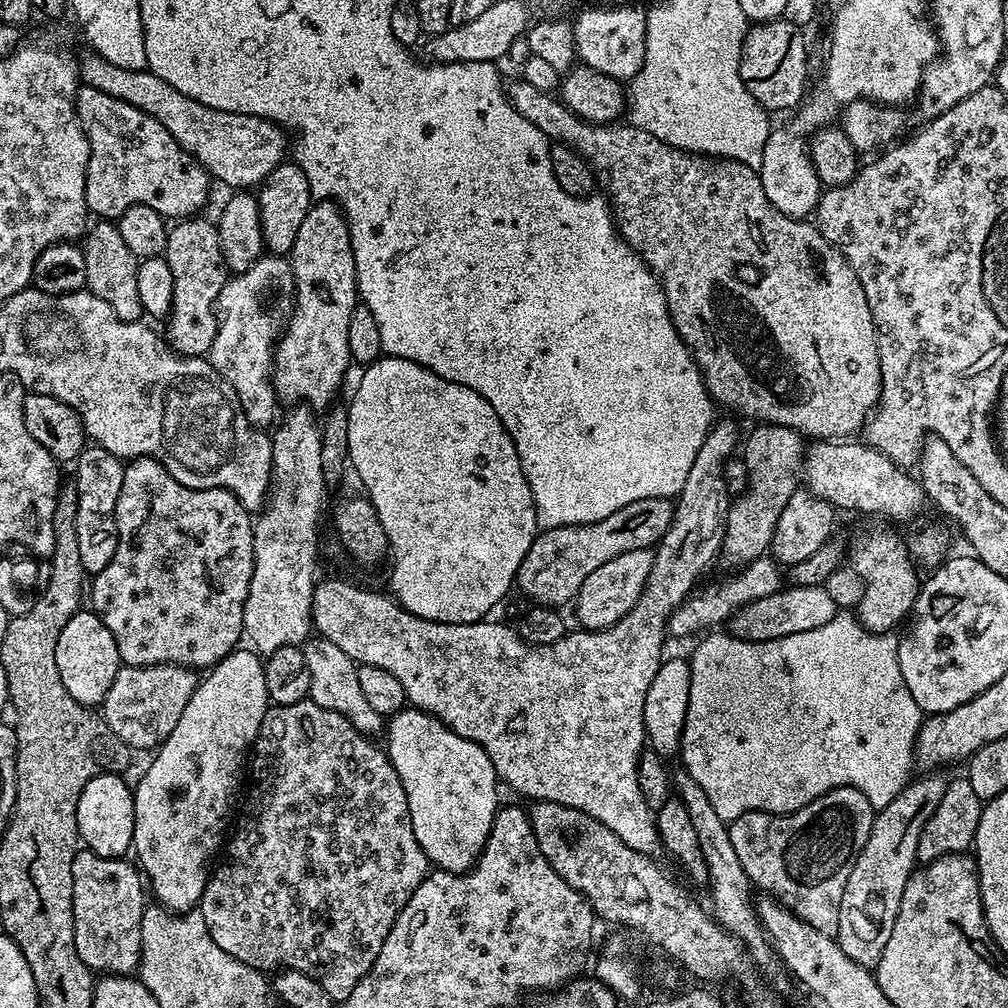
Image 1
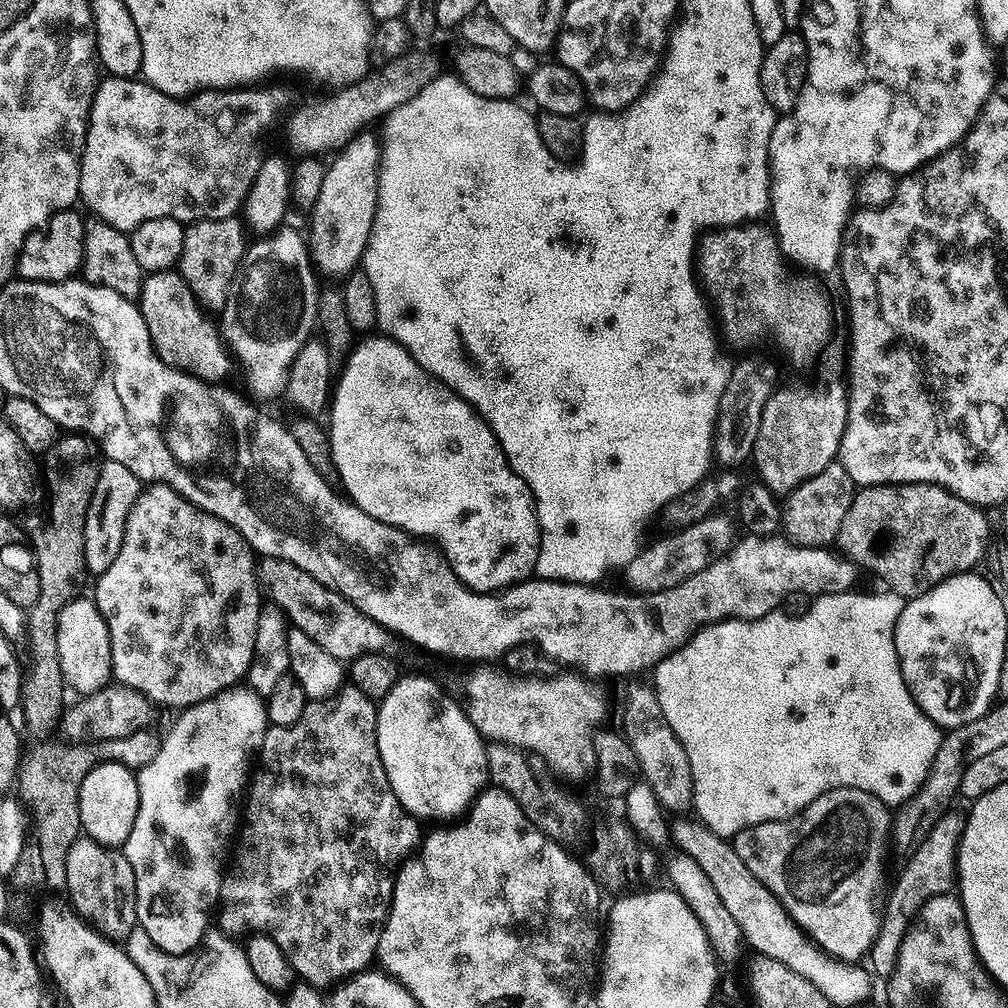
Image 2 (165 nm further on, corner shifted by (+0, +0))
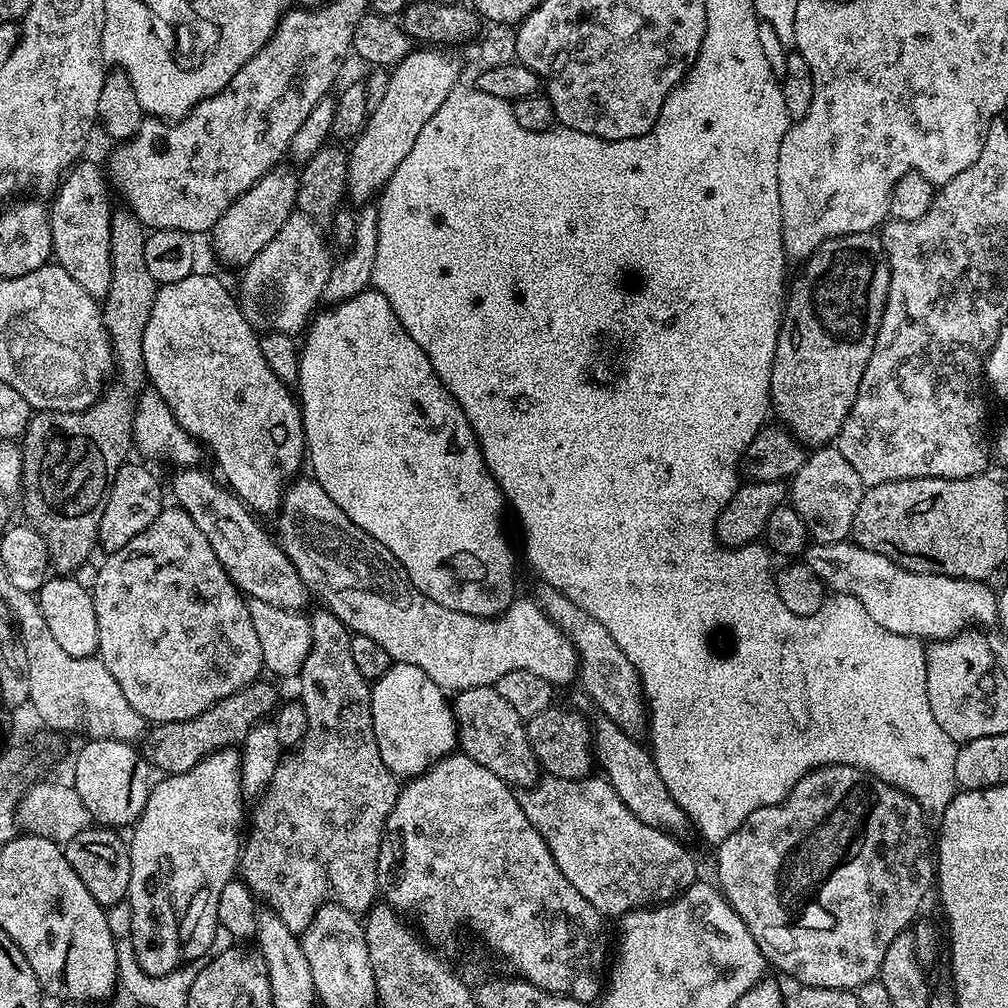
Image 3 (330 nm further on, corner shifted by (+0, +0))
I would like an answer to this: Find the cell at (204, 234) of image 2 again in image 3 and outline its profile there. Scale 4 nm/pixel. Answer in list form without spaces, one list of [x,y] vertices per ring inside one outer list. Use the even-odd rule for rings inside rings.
[[[277,166],[268,172],[259,180],[250,186],[250,190],[243,192],[237,200],[232,203],[218,218],[218,222],[212,228],[210,239],[212,239],[212,248],[216,251],[216,256],[224,264],[240,264],[246,266],[286,226],[286,218],[297,211],[296,195],[299,188],[299,175],[293,173],[285,166]]]

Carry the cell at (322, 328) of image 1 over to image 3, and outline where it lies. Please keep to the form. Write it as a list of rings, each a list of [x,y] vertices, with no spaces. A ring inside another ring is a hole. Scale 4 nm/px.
[[[420,46],[391,69],[392,77],[382,88],[382,103],[371,109],[359,136],[351,141],[348,152],[347,195],[360,202],[377,195],[389,178],[402,166],[402,158],[410,154],[422,126],[438,114],[438,106],[461,83],[460,60],[440,46]]]

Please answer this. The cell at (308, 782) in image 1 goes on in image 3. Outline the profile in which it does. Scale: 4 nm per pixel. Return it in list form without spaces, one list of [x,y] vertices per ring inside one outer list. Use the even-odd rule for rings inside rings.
[[[317,606],[310,612],[310,630],[312,631],[312,645],[310,654],[306,654],[306,662],[302,666],[298,677],[300,683],[300,693],[298,699],[306,710],[306,734],[304,739],[295,748],[285,751],[280,758],[278,770],[274,770],[274,778],[270,778],[264,795],[255,801],[256,809],[251,809],[250,824],[252,820],[252,833],[247,833],[242,844],[240,862],[238,865],[239,879],[252,892],[257,901],[265,900],[267,907],[290,926],[290,930],[297,934],[302,934],[310,926],[310,922],[316,916],[316,911],[323,904],[337,904],[350,912],[357,914],[367,913],[368,909],[378,900],[378,889],[376,886],[376,875],[378,874],[378,850],[382,842],[382,834],[386,826],[386,818],[390,818],[390,810],[394,810],[394,802],[398,798],[401,785],[398,777],[392,773],[382,762],[378,754],[378,738],[374,738],[374,718],[372,717],[372,689],[370,682],[358,674],[358,666],[354,663],[354,657],[350,651],[350,642],[353,633],[347,626],[338,619],[329,608]]]

